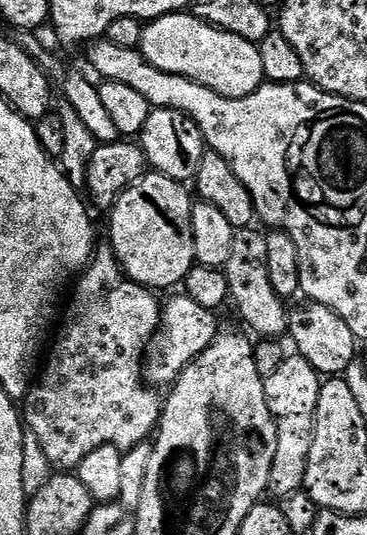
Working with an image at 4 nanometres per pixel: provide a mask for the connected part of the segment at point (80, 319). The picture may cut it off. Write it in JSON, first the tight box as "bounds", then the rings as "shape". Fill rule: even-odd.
{"bounds":[21,248,163,471],"shape":[[[100,248],[92,256],[91,264],[79,274],[74,282],[73,290],[75,294],[71,297],[71,306],[67,309],[67,322],[59,329],[59,338],[55,341],[55,346],[50,349],[45,357],[45,364],[38,374],[37,380],[32,384],[27,396],[21,402],[21,416],[26,428],[37,435],[37,443],[41,443],[41,451],[45,451],[45,459],[49,459],[52,470],[55,471],[75,471],[79,464],[87,455],[97,451],[97,447],[112,445],[118,449],[128,451],[133,447],[144,444],[158,430],[159,416],[163,414],[162,396],[158,397],[156,390],[145,380],[145,354],[152,344],[153,338],[161,328],[161,301],[158,301],[156,294],[147,289],[144,285],[138,285],[132,281],[122,269],[119,268],[119,261],[115,258],[114,252],[110,248]]]}

